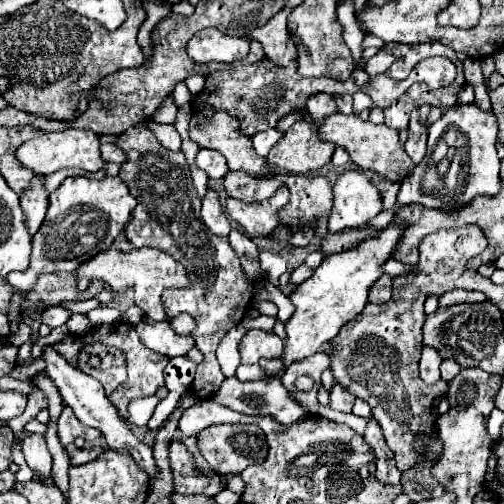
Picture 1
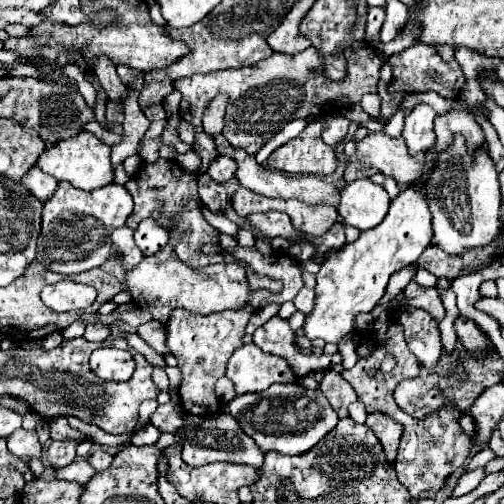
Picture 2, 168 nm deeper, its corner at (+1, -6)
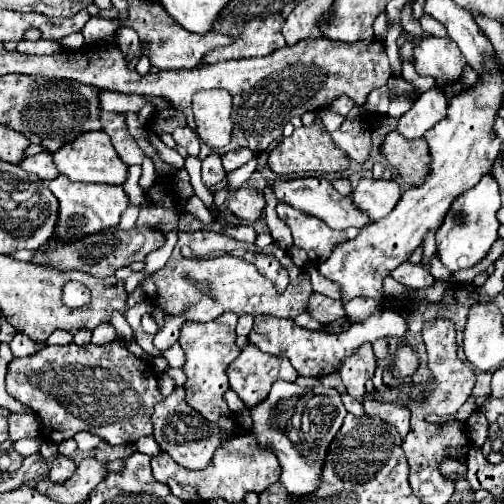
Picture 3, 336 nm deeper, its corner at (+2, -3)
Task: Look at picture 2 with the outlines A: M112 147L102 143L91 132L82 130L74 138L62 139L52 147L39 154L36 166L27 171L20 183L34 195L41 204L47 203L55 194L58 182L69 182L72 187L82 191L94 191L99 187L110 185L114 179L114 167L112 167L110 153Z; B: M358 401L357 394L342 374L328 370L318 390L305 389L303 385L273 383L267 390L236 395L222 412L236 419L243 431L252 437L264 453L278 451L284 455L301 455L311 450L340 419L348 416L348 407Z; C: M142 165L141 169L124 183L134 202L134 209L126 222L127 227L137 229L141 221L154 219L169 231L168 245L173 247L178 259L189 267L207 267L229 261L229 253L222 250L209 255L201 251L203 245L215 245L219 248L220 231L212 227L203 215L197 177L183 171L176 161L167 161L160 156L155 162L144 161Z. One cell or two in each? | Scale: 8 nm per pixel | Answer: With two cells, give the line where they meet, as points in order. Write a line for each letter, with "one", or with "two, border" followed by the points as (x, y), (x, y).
A: two, border (36, 165), (40, 170), (51, 174), (58, 181)
B: two, border (320, 389), (320, 392), (340, 418)
C: one

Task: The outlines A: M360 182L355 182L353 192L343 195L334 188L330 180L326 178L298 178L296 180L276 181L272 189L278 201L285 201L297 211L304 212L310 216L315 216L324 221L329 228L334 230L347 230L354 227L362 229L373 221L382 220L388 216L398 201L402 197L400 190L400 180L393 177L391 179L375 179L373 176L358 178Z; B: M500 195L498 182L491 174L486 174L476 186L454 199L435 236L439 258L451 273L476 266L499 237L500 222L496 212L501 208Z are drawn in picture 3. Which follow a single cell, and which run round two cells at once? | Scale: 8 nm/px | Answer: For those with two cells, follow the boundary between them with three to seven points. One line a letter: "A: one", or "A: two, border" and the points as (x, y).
A: two, border (349, 194), (354, 204), (372, 221)
B: one

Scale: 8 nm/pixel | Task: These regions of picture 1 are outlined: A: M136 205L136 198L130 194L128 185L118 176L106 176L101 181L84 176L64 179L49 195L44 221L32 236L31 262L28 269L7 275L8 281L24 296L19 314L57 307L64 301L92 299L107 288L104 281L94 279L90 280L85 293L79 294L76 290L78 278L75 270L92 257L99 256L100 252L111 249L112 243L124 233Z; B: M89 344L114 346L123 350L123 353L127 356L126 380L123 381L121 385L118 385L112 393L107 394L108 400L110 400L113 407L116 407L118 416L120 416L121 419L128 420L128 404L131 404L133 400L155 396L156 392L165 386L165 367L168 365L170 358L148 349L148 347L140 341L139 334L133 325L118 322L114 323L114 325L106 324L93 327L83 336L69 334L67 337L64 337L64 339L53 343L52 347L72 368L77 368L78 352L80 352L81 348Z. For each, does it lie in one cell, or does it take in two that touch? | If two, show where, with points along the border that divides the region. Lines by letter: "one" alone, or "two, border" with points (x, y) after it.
A: two, border (74, 272), (42, 272), (32, 286), (27, 291), (22, 292)
B: one

